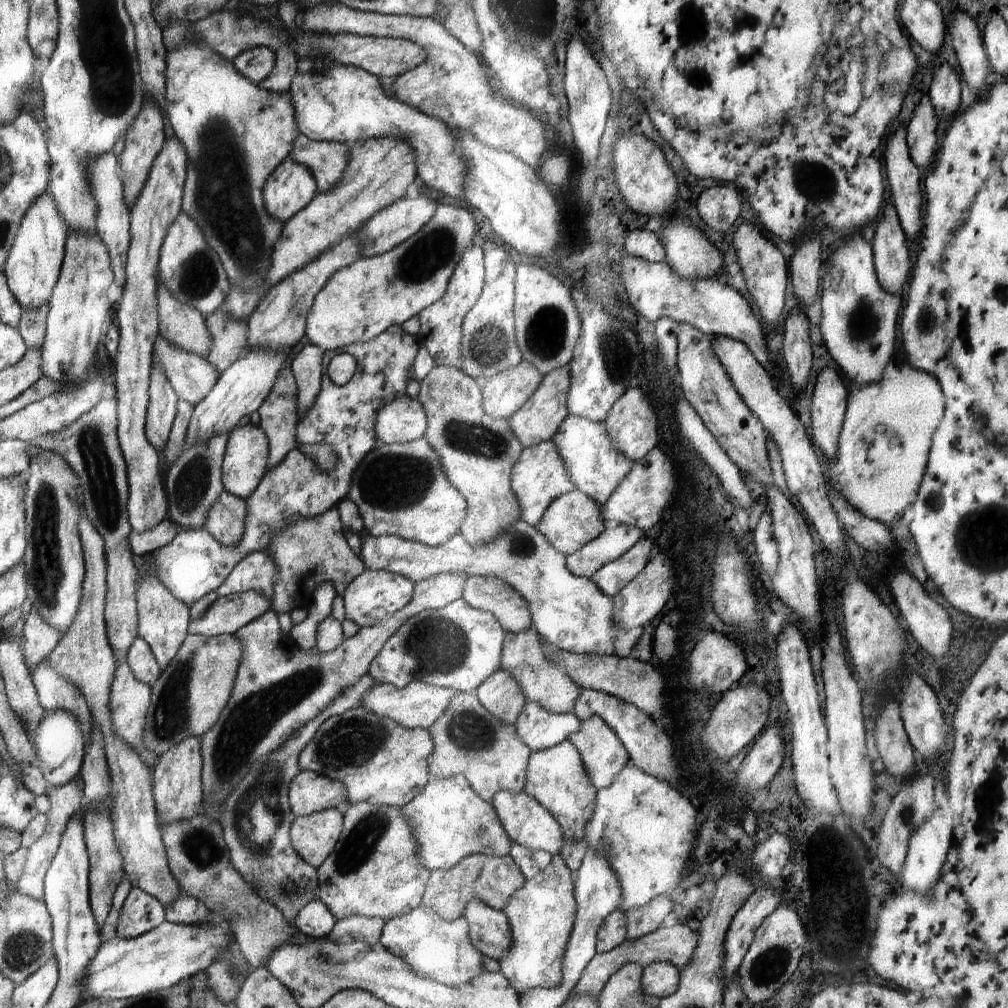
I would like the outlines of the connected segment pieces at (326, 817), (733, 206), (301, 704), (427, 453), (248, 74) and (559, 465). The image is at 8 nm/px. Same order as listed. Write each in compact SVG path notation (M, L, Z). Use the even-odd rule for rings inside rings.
M327 809L308 817L296 817L291 843L300 858L316 870L334 852L343 833L343 812Z
M714 186L700 194L698 216L716 232L726 232L740 216L740 196L730 186Z
M446 573L436 576L431 576L426 580L422 580L415 584L413 589L413 595L409 604L404 606L401 610L394 613L394 615L387 619L386 621L379 621L375 625L368 627L362 627L361 630L351 638L344 639L342 644L340 644L335 650L331 652L322 653L316 651L304 651L301 650L296 644L295 640L291 635L284 635L279 627L279 621L277 614L273 609L269 609L263 617L256 618L255 621L250 622L248 625L245 625L243 628L238 630L234 634L236 639L239 639L243 643L243 654L240 666L235 678L235 685L232 694L231 702L228 704L228 707L224 710L223 716L220 718L220 721L217 723L217 726L210 730L206 735L202 737L203 740L203 754L205 761L205 768L203 773L203 788L205 791L205 803L211 805L212 807L220 807L225 805L225 803L232 797L232 792L239 787L240 782L243 782L247 775L251 772L251 769L255 766L256 762L263 757L268 757L270 754L276 753L301 727L308 725L308 722L311 722L314 718L322 715L326 710L330 709L332 704L349 688L355 686L362 678L367 676L368 670L374 663L375 659L379 656L380 652L383 650L383 647L386 643L395 635L398 631L398 628L401 628L401 625L409 620L411 617L416 617L419 613L426 610L438 610L440 608L445 608L450 604L450 602L455 602L463 598L464 593L464 582L466 582L466 573L463 575Z
M424 437L406 443L384 443L384 446L369 453L352 476L348 497L356 504L366 533L376 537L398 536L432 547L444 545L450 538L460 533L467 514L466 499L447 478L437 452Z
M256 45L236 56L231 62L240 75L258 85L274 68L275 52L270 47Z
M553 441L542 442L540 445L523 450L511 470L511 487L521 507L520 518L532 527L539 525L544 514L558 498L575 490L566 460L564 460L559 446Z

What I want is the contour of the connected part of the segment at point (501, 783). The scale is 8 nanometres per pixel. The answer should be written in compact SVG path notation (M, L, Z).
M473 693L455 694L449 708L430 729L434 738L435 751L430 758L430 776L436 779L453 777L456 774L466 776L468 783L484 800L491 801L500 790L521 793L526 789L527 766L532 750L519 738L518 728L499 722L490 711L480 704L478 696Z

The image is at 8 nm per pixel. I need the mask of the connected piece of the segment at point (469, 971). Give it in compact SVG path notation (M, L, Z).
M421 905L404 917L384 922L379 943L391 954L402 958L416 975L444 985L464 985L484 972L484 956L472 944L468 922L462 916L444 919Z

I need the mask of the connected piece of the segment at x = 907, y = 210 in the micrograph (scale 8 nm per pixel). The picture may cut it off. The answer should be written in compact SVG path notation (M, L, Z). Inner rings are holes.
M898 128L888 140L886 148L886 176L892 190L892 202L904 222L904 234L912 238L912 250L918 248L918 238L922 234L920 216L920 174L912 164L906 148L906 130Z

